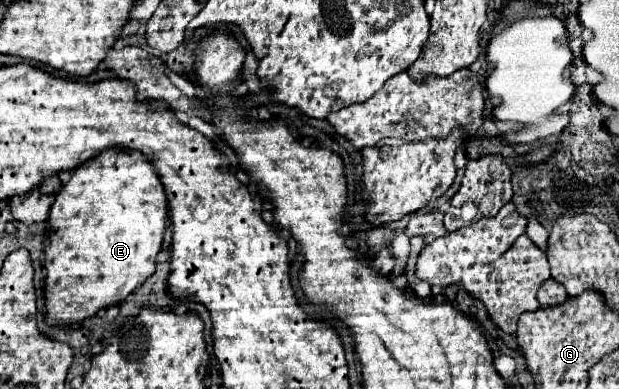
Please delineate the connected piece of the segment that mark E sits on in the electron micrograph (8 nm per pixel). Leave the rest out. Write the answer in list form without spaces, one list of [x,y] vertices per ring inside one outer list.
[[[109,148],[97,158],[83,162],[73,170],[71,180],[59,190],[49,218],[45,236],[45,308],[51,324],[81,322],[101,308],[123,302],[153,272],[157,254],[163,244],[165,218],[169,202],[163,184],[147,158],[137,150]]]

